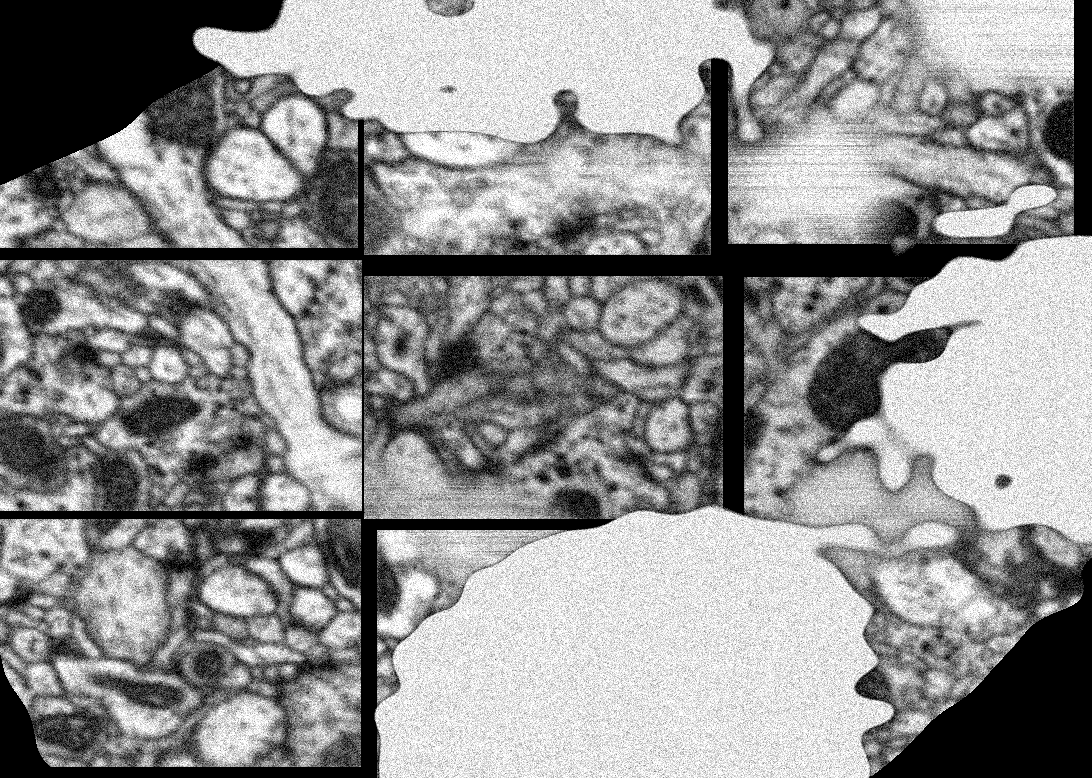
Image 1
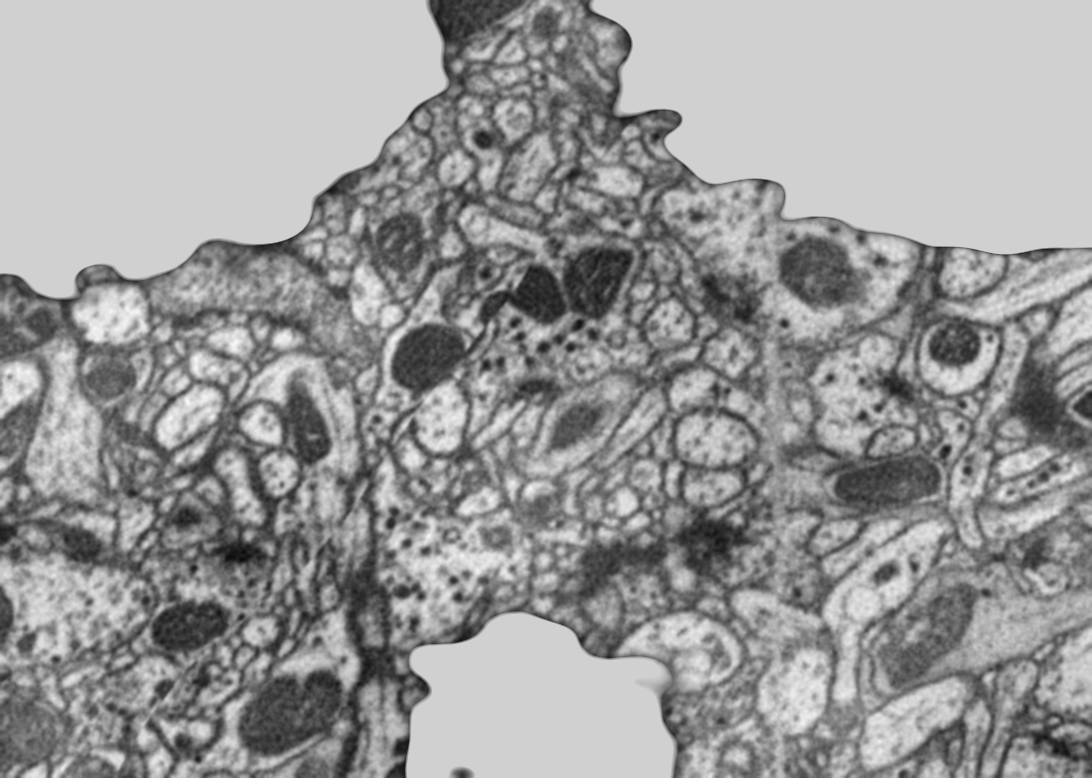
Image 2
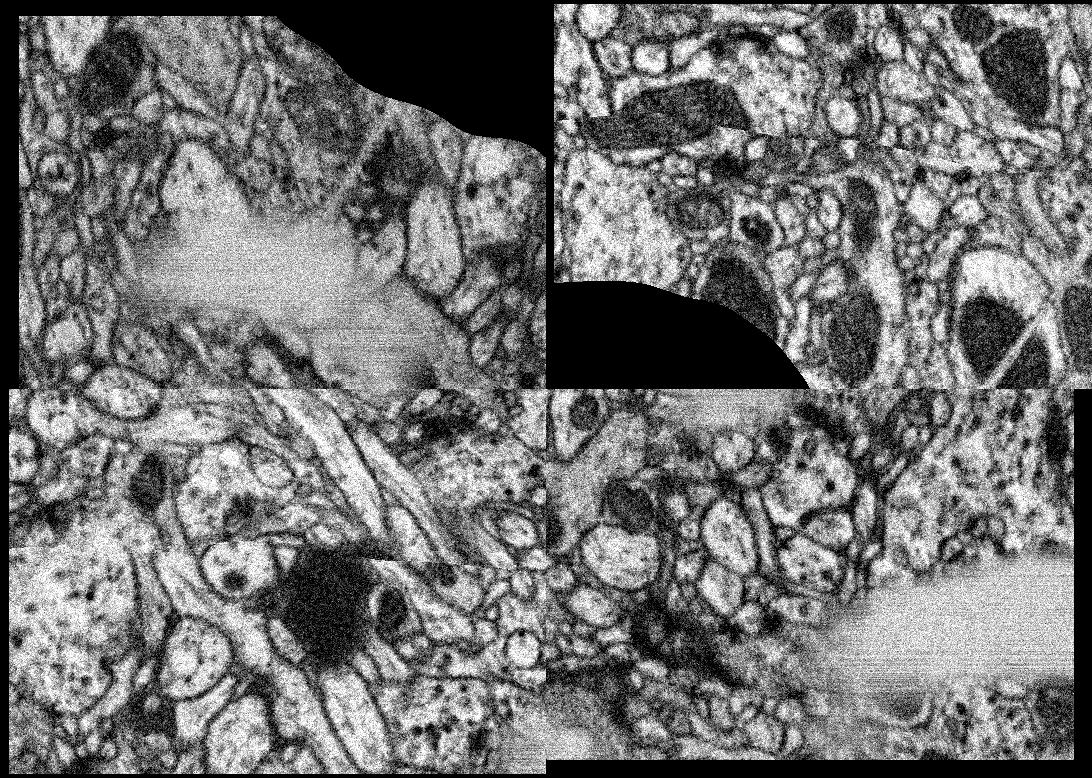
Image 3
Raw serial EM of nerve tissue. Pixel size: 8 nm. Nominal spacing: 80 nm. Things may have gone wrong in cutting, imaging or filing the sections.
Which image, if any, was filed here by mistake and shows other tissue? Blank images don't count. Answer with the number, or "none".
none

